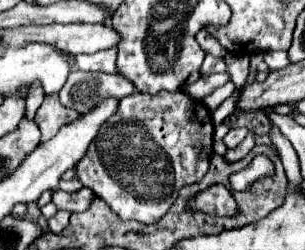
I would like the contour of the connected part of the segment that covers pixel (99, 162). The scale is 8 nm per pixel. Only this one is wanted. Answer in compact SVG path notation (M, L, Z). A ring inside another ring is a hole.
M135 92L135 94L127 96L127 98L121 98L117 116L113 116L113 120L109 120L109 124L101 126L101 132L97 134L97 140L93 140L93 144L89 146L89 152L81 158L81 162L77 164L75 170L77 170L77 178L83 182L83 186L91 188L95 192L95 196L103 198L113 208L113 212L117 212L121 216L121 220L137 220L137 222L143 222L143 224L153 224L177 200L179 190L183 186L199 182L205 176L205 172L209 170L209 154L213 154L211 144L213 144L213 120L211 120L211 112L203 106L203 102L195 102L189 96L185 96L183 92L159 92L159 94L153 94L153 96Z

